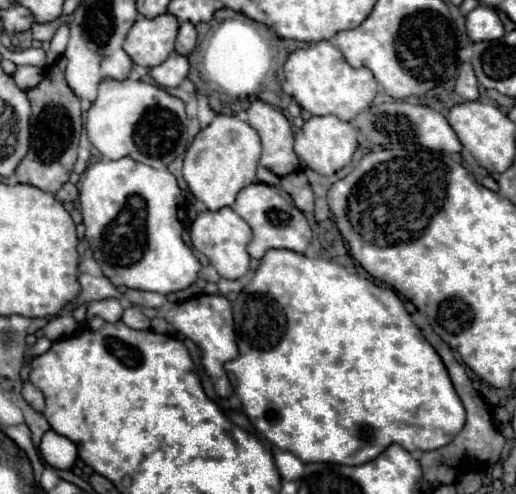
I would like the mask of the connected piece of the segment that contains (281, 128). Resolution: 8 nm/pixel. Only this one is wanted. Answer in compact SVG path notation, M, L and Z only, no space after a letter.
M260 99L248 107L248 123L258 131L262 139L260 165L270 169L274 175L284 177L300 169L298 155L294 153L294 133L284 113Z

